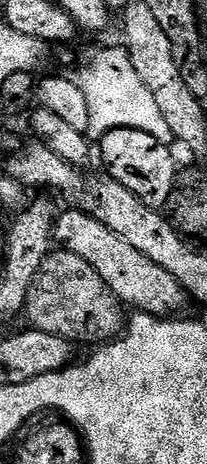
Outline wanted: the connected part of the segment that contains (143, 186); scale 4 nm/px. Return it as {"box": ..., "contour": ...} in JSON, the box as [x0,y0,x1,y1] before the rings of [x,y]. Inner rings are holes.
{"box":[100,129,179,211],"contour":[[[116,129],[100,138],[101,161],[105,164],[104,172],[111,179],[123,183],[127,191],[135,191],[143,203],[158,211],[170,204],[173,190],[179,176],[179,165],[173,162],[173,149],[164,145],[155,135],[138,129]]]}

